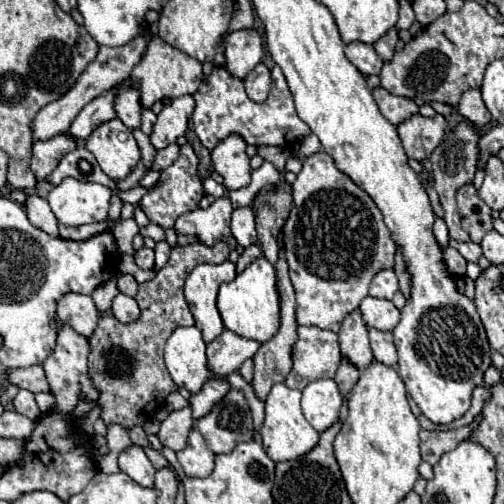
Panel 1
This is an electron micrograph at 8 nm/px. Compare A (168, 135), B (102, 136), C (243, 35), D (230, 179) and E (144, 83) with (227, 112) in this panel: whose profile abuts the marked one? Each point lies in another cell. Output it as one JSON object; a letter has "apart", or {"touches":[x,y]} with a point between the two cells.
{"A":{"touches":[192,109]},"B":"apart","C":{"touches":[232,73]},"D":{"touches":[229,136]},"E":{"touches":[197,88]}}

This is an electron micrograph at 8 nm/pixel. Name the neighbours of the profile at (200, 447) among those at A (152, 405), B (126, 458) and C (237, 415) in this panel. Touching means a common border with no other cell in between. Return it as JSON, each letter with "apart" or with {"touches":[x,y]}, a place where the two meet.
{"A":"apart","B":"apart","C":{"touches":[205,441]}}

